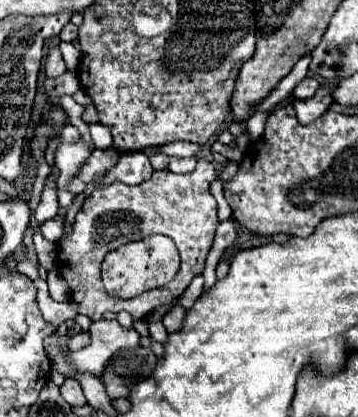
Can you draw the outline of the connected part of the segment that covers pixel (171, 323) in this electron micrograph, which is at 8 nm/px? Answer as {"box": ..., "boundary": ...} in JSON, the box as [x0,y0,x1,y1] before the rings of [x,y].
{"box":[162,304,186,334],"boundary":[[[178,304],[172,310],[166,312],[166,316],[162,318],[162,324],[168,330],[168,334],[174,334],[174,332],[178,332],[182,328],[184,316],[186,316],[186,310],[182,306],[178,306]]]}

